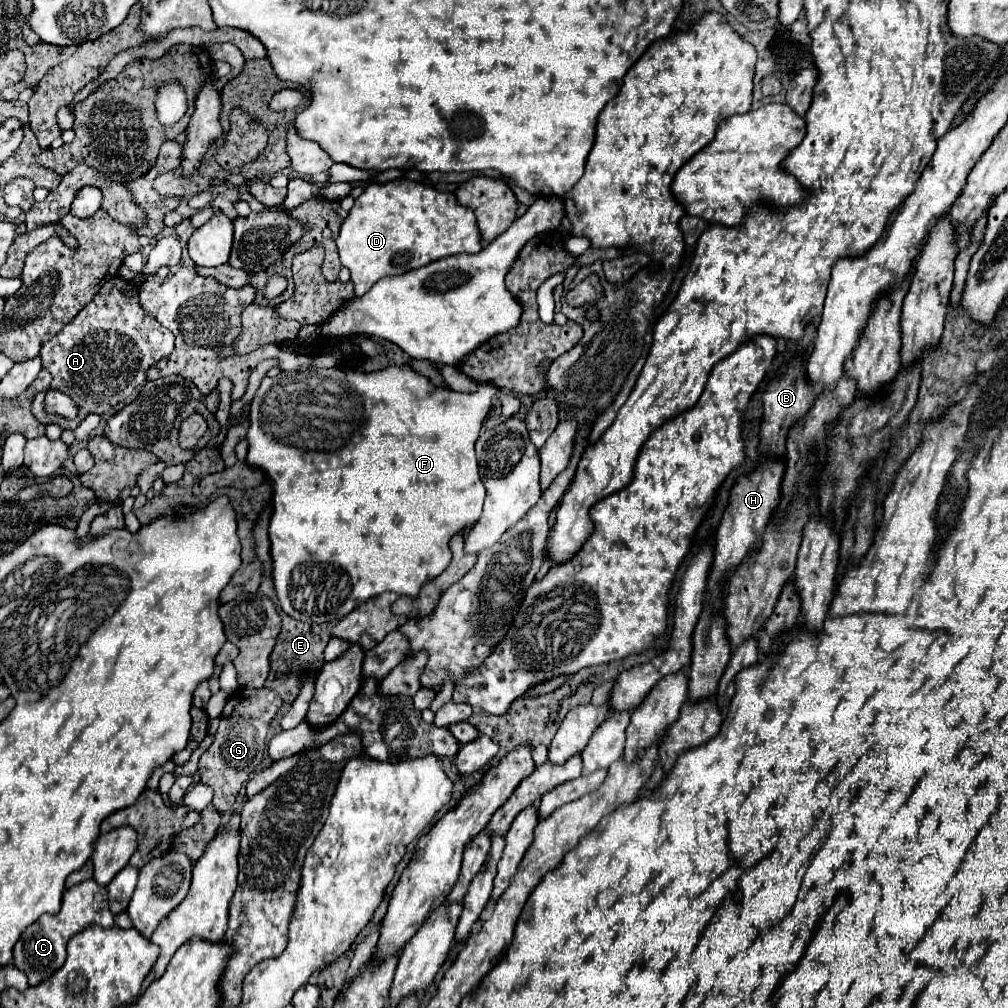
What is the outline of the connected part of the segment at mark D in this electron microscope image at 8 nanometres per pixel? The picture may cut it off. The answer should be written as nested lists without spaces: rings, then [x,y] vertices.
[[[398,179],[386,185],[368,185],[340,227],[336,239],[340,263],[350,269],[354,292],[362,296],[370,287],[392,275],[424,267],[436,259],[482,249],[476,217],[462,207],[454,193],[442,193],[430,183]]]

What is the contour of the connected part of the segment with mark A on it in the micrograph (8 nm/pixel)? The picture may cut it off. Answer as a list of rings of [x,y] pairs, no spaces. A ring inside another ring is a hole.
[[[112,277],[52,341],[42,345],[42,365],[52,373],[50,389],[70,395],[80,407],[80,415],[74,421],[46,415],[44,393],[38,393],[32,399],[32,415],[42,425],[56,423],[60,425],[60,429],[74,431],[86,419],[86,415],[104,415],[108,409],[126,401],[130,393],[146,381],[146,371],[152,363],[172,353],[174,335],[158,321],[140,311],[138,297],[130,299],[122,293],[128,289],[130,287],[126,281],[122,281],[120,277]],[[116,349],[120,353],[116,353]]]

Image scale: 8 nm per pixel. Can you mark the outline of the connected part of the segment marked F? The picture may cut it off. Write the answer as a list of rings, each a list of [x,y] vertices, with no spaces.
[[[300,367],[296,371],[280,371],[276,377],[264,377],[252,403],[250,403],[250,427],[246,433],[248,455],[246,463],[252,469],[260,469],[272,481],[272,517],[268,525],[270,557],[272,557],[272,583],[280,607],[284,613],[306,623],[340,621],[356,605],[368,601],[386,591],[398,595],[416,597],[422,583],[438,577],[452,561],[448,541],[458,531],[468,531],[482,515],[484,485],[478,475],[478,459],[474,443],[482,429],[482,423],[492,407],[496,387],[478,385],[478,393],[456,393],[448,387],[436,387],[424,375],[408,367],[386,367],[374,373],[360,373],[350,369],[318,369]]]

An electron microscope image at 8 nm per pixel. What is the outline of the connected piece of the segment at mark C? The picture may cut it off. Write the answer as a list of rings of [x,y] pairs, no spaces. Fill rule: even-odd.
[[[88,879],[80,885],[70,887],[64,893],[62,909],[56,915],[42,915],[34,925],[30,925],[14,945],[14,967],[26,973],[28,983],[34,987],[46,981],[52,973],[56,973],[66,961],[66,943],[70,937],[86,929],[88,925],[100,925],[104,929],[114,927],[114,915],[108,909],[108,891],[98,885],[94,879]]]

